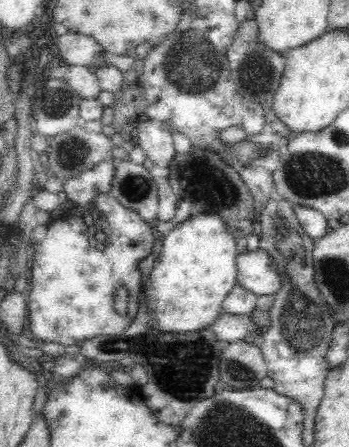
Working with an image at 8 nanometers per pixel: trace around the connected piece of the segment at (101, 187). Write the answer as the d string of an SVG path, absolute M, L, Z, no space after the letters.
M103 160L93 168L84 169L79 174L65 179L63 191L74 207L83 207L89 204L98 192L110 190L113 174L113 160Z

